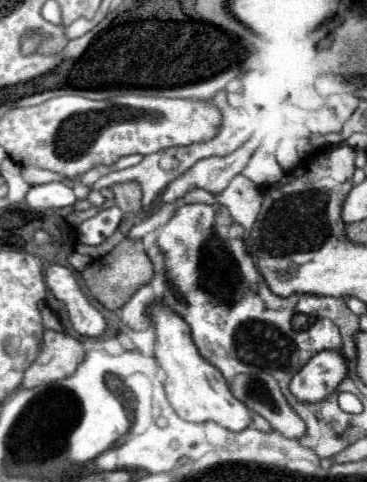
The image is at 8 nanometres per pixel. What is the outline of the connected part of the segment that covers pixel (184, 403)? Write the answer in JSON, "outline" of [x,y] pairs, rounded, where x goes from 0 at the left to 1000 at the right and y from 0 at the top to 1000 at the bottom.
{"outline":[[[447,624],[409,629],[398,637],[398,649],[425,683],[420,741],[431,757],[452,770],[452,820],[474,853],[496,869],[523,878],[550,878],[578,869],[627,894],[670,890],[681,882],[676,844],[632,820],[605,774],[545,737],[540,720],[529,716],[512,670],[485,649],[474,649]]]}

